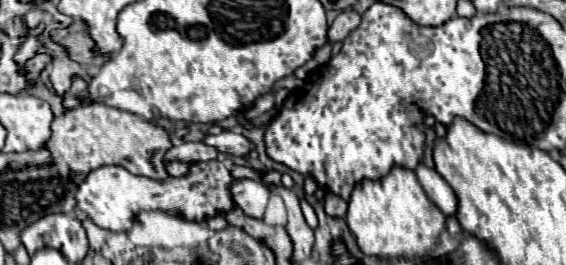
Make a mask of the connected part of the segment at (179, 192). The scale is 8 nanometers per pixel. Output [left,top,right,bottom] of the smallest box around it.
[76,160,236,232]

